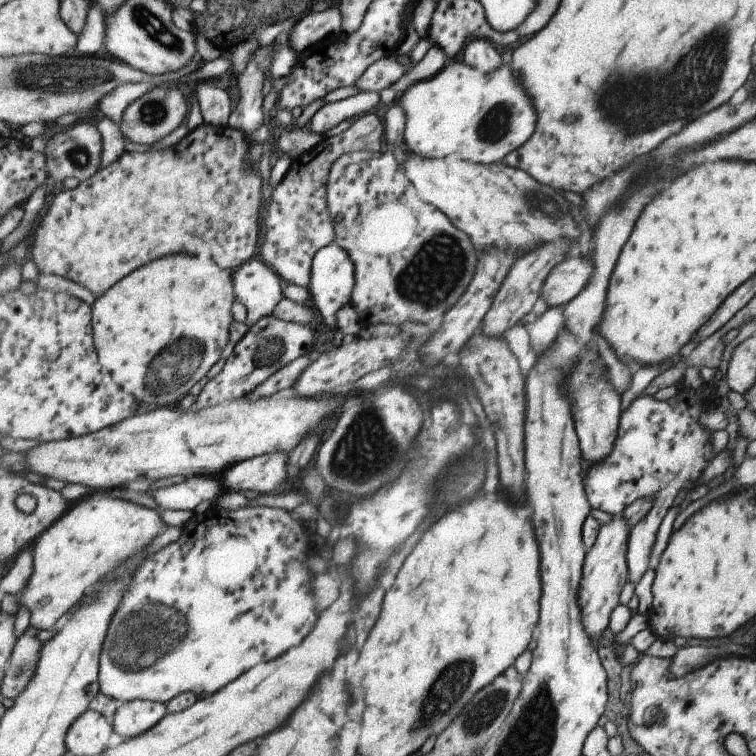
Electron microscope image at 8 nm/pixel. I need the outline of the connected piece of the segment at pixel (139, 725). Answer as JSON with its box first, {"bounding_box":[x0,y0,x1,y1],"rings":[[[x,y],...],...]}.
{"bounding_box":[114,699,169,739],"rings":[[[135,699],[121,705],[114,716],[114,732],[134,739],[162,722],[169,714],[166,703]]]}

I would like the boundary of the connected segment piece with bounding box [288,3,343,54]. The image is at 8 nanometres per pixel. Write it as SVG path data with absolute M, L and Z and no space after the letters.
M336 3L324 11L313 11L298 20L288 33L289 46L297 53L305 53L315 44L327 38L341 34L341 10Z

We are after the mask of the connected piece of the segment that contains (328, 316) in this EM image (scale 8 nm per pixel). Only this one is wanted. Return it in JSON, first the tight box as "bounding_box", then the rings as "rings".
{"bounding_box":[309,242,356,329],"rings":[[[335,242],[322,248],[315,255],[312,279],[309,286],[312,294],[312,303],[316,311],[321,314],[323,322],[333,329],[337,328],[337,312],[345,304],[351,304],[352,302],[352,294],[356,283],[355,269],[355,263],[351,255]]]}

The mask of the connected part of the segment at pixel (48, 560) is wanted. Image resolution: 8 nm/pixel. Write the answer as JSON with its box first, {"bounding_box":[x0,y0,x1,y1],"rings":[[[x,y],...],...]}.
{"bounding_box":[19,490,167,630],"rings":[[[98,490],[96,494],[91,495],[88,500],[83,500],[74,506],[68,513],[63,515],[58,521],[53,523],[31,546],[34,554],[34,573],[30,578],[27,589],[22,597],[19,597],[19,605],[27,607],[31,612],[31,624],[38,630],[47,630],[48,628],[53,628],[59,618],[63,614],[67,614],[73,606],[77,606],[82,598],[91,590],[97,583],[104,580],[104,577],[108,573],[112,573],[120,564],[126,562],[131,557],[135,557],[138,553],[141,553],[153,540],[157,539],[158,536],[167,528],[163,516],[161,516],[161,509],[158,508],[148,508],[147,506],[142,506],[141,504],[135,504],[135,502],[130,502],[125,500],[125,498],[113,498],[113,496],[107,496],[104,490]]]}

